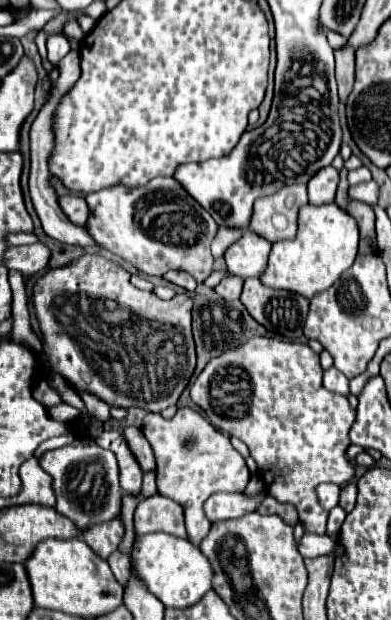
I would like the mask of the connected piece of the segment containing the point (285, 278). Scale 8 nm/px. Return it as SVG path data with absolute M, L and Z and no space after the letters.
M306 204L300 208L298 216L298 236L294 240L282 240L272 246L268 268L260 276L262 284L270 288L282 288L304 298L314 298L316 294L328 290L342 274L352 268L358 254L358 228L356 220L348 216L338 204L312 206Z

